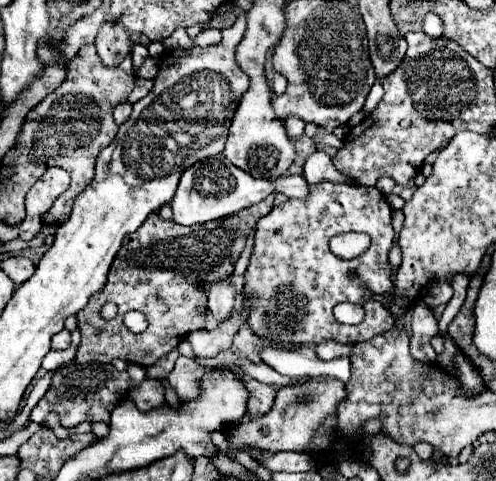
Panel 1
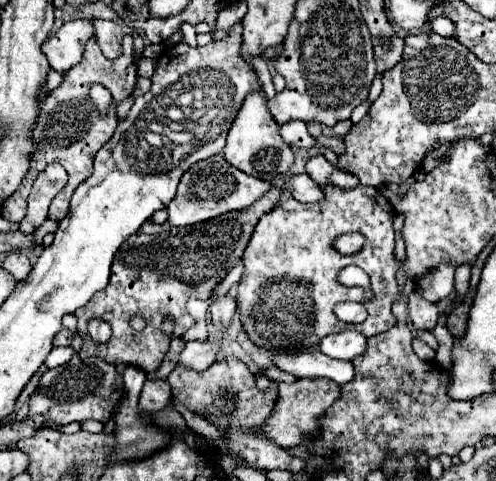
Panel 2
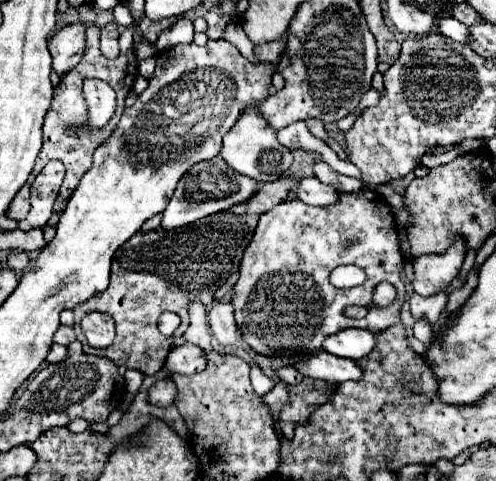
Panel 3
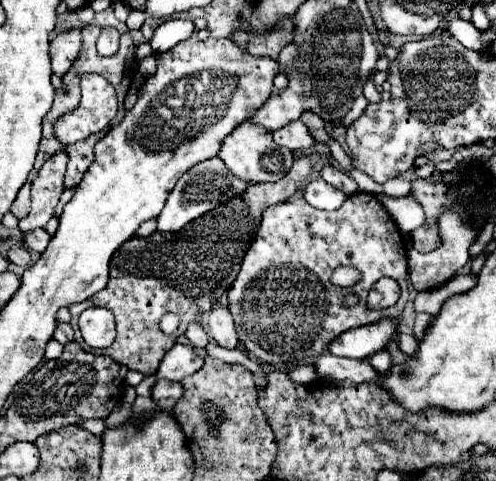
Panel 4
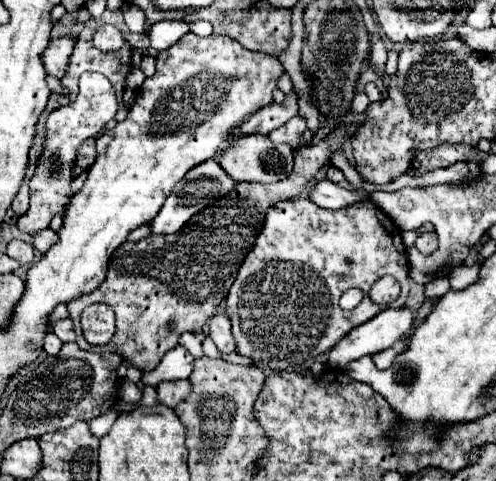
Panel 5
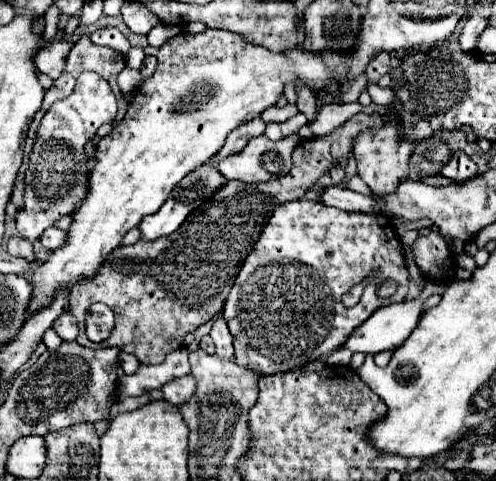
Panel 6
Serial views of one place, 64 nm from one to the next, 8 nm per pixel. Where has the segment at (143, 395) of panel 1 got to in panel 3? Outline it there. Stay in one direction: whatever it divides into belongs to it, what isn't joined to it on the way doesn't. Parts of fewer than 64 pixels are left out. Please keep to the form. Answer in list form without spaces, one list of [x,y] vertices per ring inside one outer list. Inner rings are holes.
[[[170,378],[158,380],[154,386],[148,388],[148,402],[154,406],[166,408],[174,404],[174,398],[176,398],[176,384]]]

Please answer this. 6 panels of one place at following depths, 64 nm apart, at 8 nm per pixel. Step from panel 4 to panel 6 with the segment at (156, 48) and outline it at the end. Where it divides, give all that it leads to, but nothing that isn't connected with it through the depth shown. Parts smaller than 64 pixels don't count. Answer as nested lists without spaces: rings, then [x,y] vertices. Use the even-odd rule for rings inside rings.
[[[158,24],[148,34],[148,44],[154,47],[161,47],[164,42],[168,42],[172,36],[178,36],[182,32],[182,26],[170,26],[170,24]]]

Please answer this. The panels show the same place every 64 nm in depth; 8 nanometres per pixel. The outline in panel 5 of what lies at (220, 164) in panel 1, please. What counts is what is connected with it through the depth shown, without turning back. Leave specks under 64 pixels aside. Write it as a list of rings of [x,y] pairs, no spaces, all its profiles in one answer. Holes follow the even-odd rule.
[[[214,158],[192,168],[192,172],[188,172],[188,176],[184,176],[184,180],[180,180],[180,184],[176,184],[176,188],[172,188],[172,192],[170,192],[168,200],[164,202],[164,208],[158,212],[156,220],[150,222],[152,234],[174,234],[174,232],[178,232],[196,212],[204,210],[208,204],[212,204],[220,196],[226,196],[228,192],[232,192],[234,186],[236,186],[236,182],[224,172],[224,168],[220,168],[220,164]],[[320,180],[310,188],[308,200],[314,202],[316,206],[320,206],[320,208],[338,210],[338,208],[344,208],[344,206],[368,200],[368,194],[364,194],[362,190],[348,192],[348,190],[344,190],[344,188],[336,186],[336,184],[332,184],[330,180]]]

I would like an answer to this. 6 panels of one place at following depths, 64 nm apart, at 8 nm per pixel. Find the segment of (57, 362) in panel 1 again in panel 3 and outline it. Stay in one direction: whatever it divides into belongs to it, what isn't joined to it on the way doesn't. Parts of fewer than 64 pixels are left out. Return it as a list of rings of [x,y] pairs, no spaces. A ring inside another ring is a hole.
[[[52,344],[52,350],[50,350],[50,354],[48,354],[48,362],[50,364],[56,364],[56,362],[62,362],[62,360],[66,360],[66,356],[68,356],[68,348],[66,346],[60,346],[60,344]]]

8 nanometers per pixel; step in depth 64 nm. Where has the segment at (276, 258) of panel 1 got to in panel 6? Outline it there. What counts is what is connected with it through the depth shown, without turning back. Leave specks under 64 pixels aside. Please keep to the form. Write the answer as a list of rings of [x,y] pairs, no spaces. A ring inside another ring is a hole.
[[[294,200],[276,206],[272,220],[268,220],[268,224],[264,226],[264,232],[260,234],[254,250],[238,272],[236,284],[232,286],[232,292],[228,294],[222,310],[222,316],[226,318],[228,328],[234,336],[234,360],[236,364],[262,374],[288,372],[304,366],[306,362],[318,360],[338,350],[352,334],[352,330],[366,322],[378,308],[394,302],[404,302],[408,294],[408,280],[410,278],[396,226],[392,218],[382,216],[382,212],[372,216],[364,216],[364,212],[340,212],[314,200]],[[372,274],[374,278],[394,278],[398,282],[396,294],[392,298],[378,298],[376,284],[368,282],[364,286],[362,300],[350,310],[344,308],[340,300],[342,294]]]

